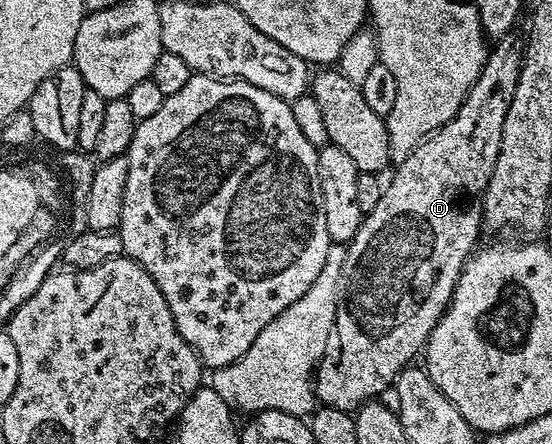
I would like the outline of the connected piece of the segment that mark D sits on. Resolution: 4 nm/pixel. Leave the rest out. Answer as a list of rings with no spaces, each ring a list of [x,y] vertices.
[[[508,48],[505,52],[489,51],[487,60],[484,61],[482,70],[478,74],[478,78],[474,82],[474,86],[470,86],[470,90],[466,94],[466,98],[462,102],[462,106],[458,106],[458,114],[454,114],[454,118],[450,118],[450,122],[446,122],[446,126],[442,126],[437,132],[432,133],[427,140],[423,140],[418,146],[414,146],[414,150],[408,153],[408,157],[403,162],[395,165],[396,173],[392,176],[392,181],[383,185],[380,197],[378,198],[378,206],[374,206],[374,210],[370,210],[360,224],[358,234],[354,234],[354,238],[348,241],[346,247],[346,262],[342,264],[342,274],[338,285],[338,295],[336,297],[336,327],[334,329],[335,343],[340,343],[340,357],[336,360],[336,372],[332,372],[331,359],[325,358],[316,366],[314,373],[314,391],[316,399],[323,407],[337,408],[338,410],[346,410],[350,413],[355,413],[356,409],[367,404],[369,400],[374,400],[383,397],[383,392],[389,391],[390,386],[395,385],[396,375],[404,368],[409,367],[413,363],[412,360],[416,355],[421,355],[422,349],[427,345],[428,336],[434,330],[434,326],[440,321],[440,316],[448,309],[448,303],[452,301],[452,292],[456,288],[456,283],[460,277],[460,271],[464,268],[464,263],[468,261],[472,255],[476,245],[476,238],[482,230],[482,208],[479,203],[467,204],[464,200],[472,200],[483,197],[486,186],[490,180],[490,174],[494,172],[494,162],[498,160],[498,146],[502,146],[502,122],[506,122],[506,110],[510,106],[510,102],[514,98],[514,90],[518,86],[518,78],[520,77],[520,65],[522,56],[519,51]]]

